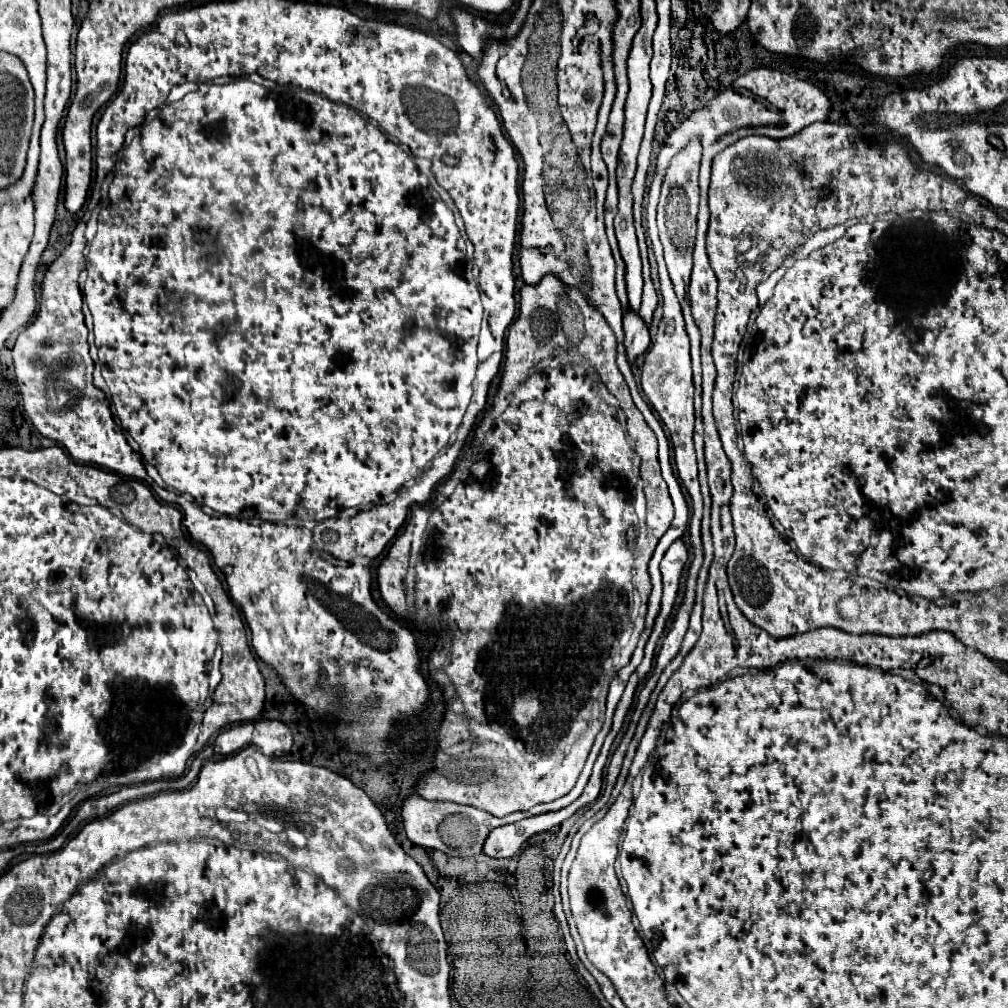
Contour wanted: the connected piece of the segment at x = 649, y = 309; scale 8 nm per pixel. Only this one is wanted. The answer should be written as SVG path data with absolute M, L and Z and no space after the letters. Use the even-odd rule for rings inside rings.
M645 256L645 262L643 262L643 280L645 280L645 286L643 286L643 302L641 302L641 308L639 308L639 314L641 318L649 324L651 322L651 316L653 316L653 310L657 306L657 292L655 292L655 286L651 282L651 274L649 274L649 260Z

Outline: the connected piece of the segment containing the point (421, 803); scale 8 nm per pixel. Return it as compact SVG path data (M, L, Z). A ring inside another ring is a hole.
M411 794L403 800L401 816L403 816L403 826L407 832L407 838L413 844L423 846L423 848L441 850L449 856L475 856L481 852L489 830L525 818L523 812L513 812L509 816L495 818L493 814L473 808L473 806L463 806L463 804L453 804L453 802L433 802L433 800L425 800L417 794Z

